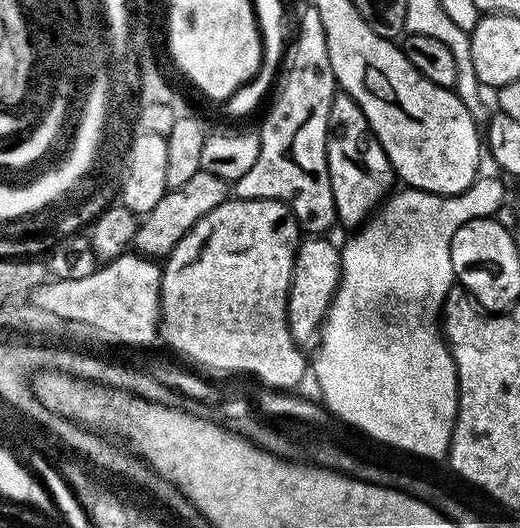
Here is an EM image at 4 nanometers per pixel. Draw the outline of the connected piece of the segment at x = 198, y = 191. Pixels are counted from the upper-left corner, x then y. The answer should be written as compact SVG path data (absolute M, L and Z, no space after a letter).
M204 170L198 171L196 177L190 178L179 191L167 190L166 195L160 197L160 201L156 201L156 209L141 216L138 232L132 244L133 250L139 255L145 255L147 259L161 260L186 236L186 231L192 229L196 221L200 221L200 217L212 213L212 209L225 203L227 198L227 180Z

